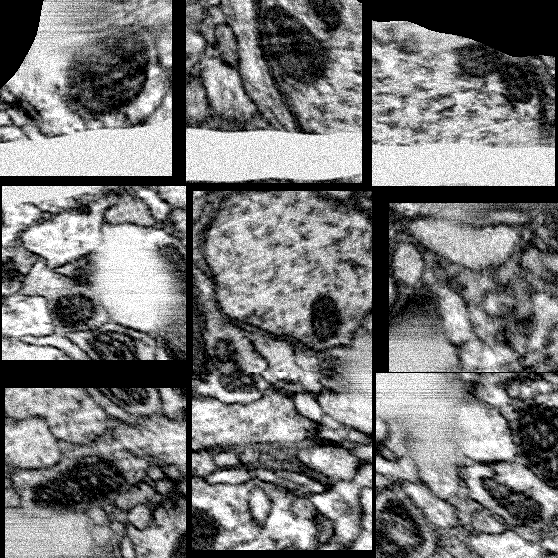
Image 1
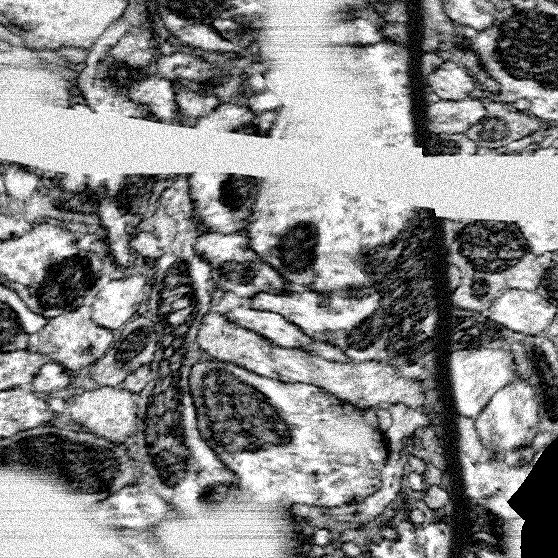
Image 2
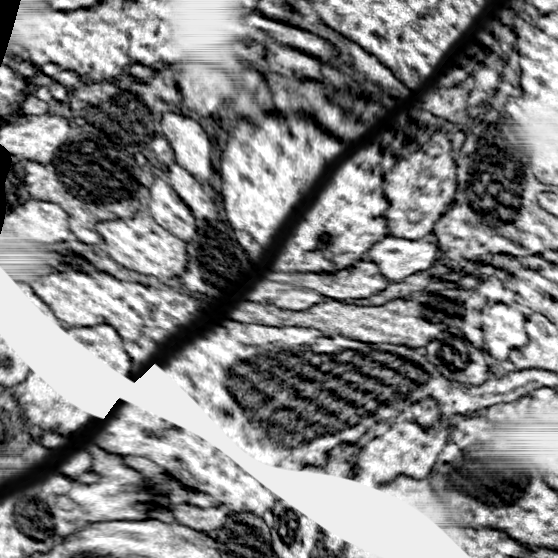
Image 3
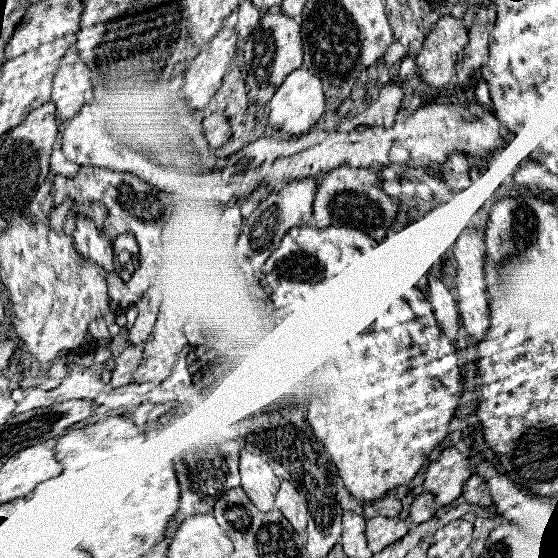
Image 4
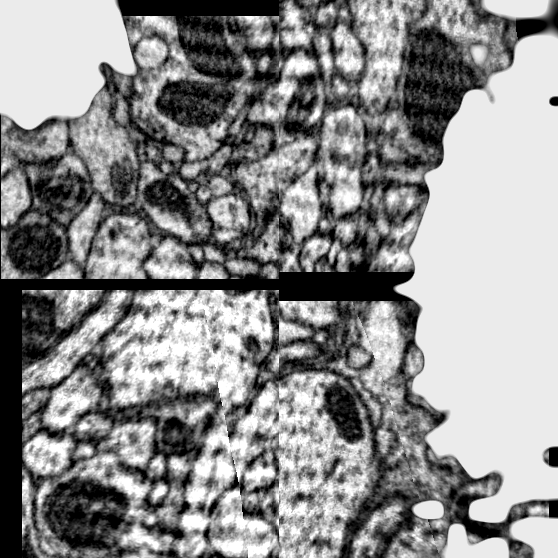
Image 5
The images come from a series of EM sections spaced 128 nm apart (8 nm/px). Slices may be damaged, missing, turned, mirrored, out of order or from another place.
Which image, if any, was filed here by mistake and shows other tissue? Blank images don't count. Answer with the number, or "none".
none

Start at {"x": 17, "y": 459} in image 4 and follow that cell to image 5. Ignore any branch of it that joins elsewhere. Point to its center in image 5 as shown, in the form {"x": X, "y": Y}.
{"x": 169, "y": 266}

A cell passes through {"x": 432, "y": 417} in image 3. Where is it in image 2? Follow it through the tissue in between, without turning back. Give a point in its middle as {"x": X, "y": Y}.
{"x": 138, "y": 380}

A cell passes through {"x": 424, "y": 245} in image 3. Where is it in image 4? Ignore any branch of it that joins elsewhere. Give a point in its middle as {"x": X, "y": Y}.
{"x": 263, "y": 232}

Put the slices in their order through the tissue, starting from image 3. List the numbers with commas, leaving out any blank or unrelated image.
3, 2, 4, 1, 5

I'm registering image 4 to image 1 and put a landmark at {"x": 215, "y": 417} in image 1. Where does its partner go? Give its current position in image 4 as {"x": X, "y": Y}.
{"x": 171, "y": 340}

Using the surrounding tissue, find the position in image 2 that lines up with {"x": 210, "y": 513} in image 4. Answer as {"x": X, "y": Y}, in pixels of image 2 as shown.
{"x": 482, "y": 315}

